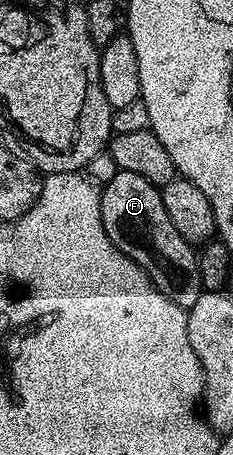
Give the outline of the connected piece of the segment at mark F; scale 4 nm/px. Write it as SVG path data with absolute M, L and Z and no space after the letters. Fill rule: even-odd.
M118 171L114 178L101 188L101 213L103 230L119 251L127 254L145 271L155 287L182 310L195 306L202 294L198 253L194 245L171 226L167 210L163 210L161 188L139 178L139 174Z

